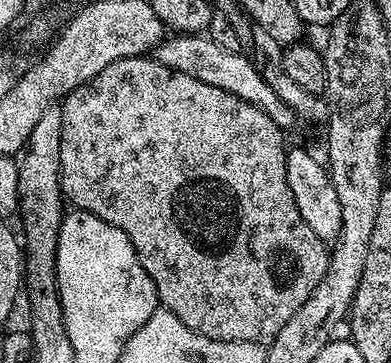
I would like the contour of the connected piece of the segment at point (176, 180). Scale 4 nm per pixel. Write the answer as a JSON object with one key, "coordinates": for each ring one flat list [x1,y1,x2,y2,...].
{"coordinates":[[148,55,132,56,111,62,95,78,91,78,83,86,66,96,61,104,63,114,63,130,59,146,59,162,61,163,61,194,69,200,74,209,90,212,103,222,111,222,111,226,119,226,127,238,131,238,131,246,135,246,139,262,143,270,155,282,155,290,160,307,175,314,193,332,203,334,212,340,238,340,264,345,272,340,283,326,307,302,307,298,319,286,323,274,329,269,329,253,326,241,315,234,303,222,299,214,299,206,295,206,295,198,291,194,291,186,287,186,287,166,285,165,286,133,263,110,251,106,251,102,243,102,235,94,227,94,227,90,219,90,219,86,207,86,207,82,199,82,199,78,191,78,191,74,172,72,167,66,160,64,156,58]]}

